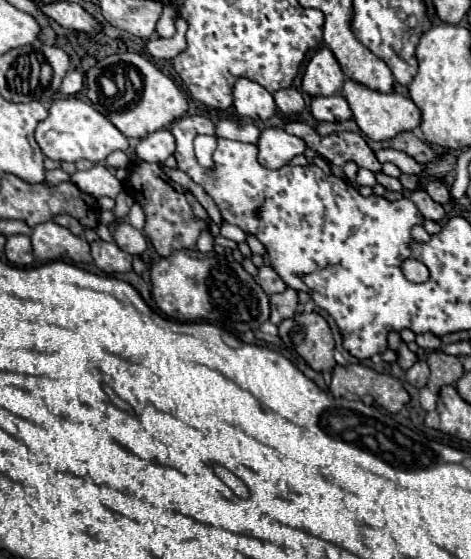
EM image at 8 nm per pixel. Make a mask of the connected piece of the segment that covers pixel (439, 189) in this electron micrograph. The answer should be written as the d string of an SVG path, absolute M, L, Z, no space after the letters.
M432 179L432 181L426 185L426 191L428 191L428 195L430 195L436 203L440 203L440 205L446 205L446 203L450 201L450 191L446 189L446 185L444 185L440 179Z

